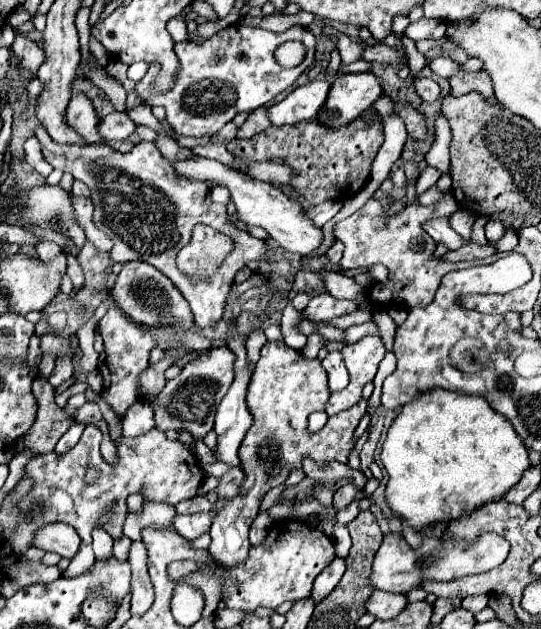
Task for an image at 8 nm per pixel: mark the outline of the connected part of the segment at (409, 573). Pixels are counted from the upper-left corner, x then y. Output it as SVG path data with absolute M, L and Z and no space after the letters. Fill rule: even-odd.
M483 533L475 545L467 545L459 539L437 539L425 537L419 549L411 549L407 541L399 535L387 535L375 553L373 571L369 575L369 583L373 589L383 589L389 593L407 593L409 589L421 585L423 579L437 579L437 581L453 581L465 575L475 575L483 571L491 571L493 567L501 565L509 555L509 541L497 533Z

